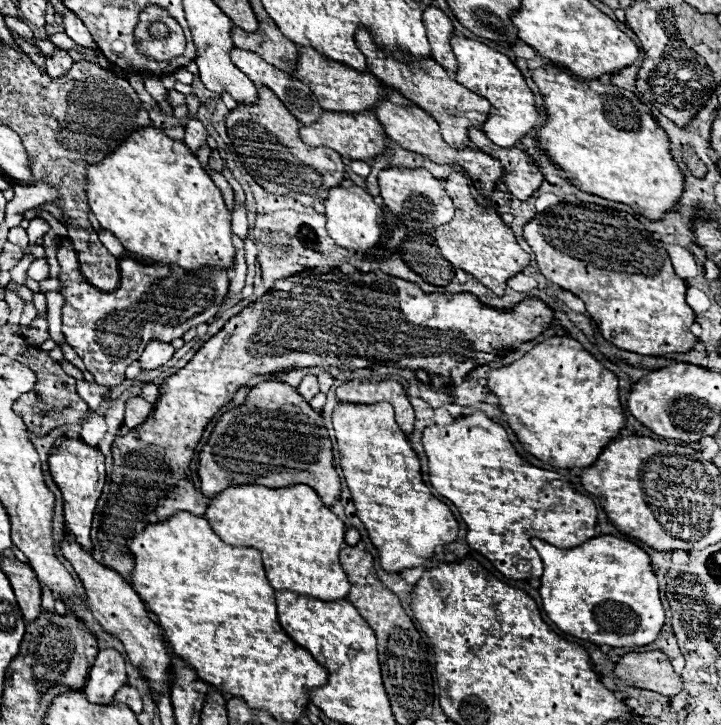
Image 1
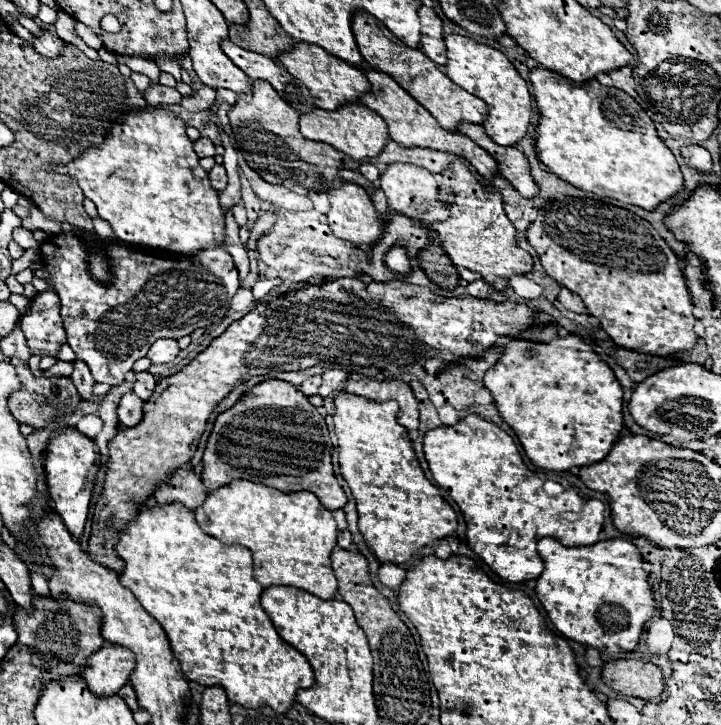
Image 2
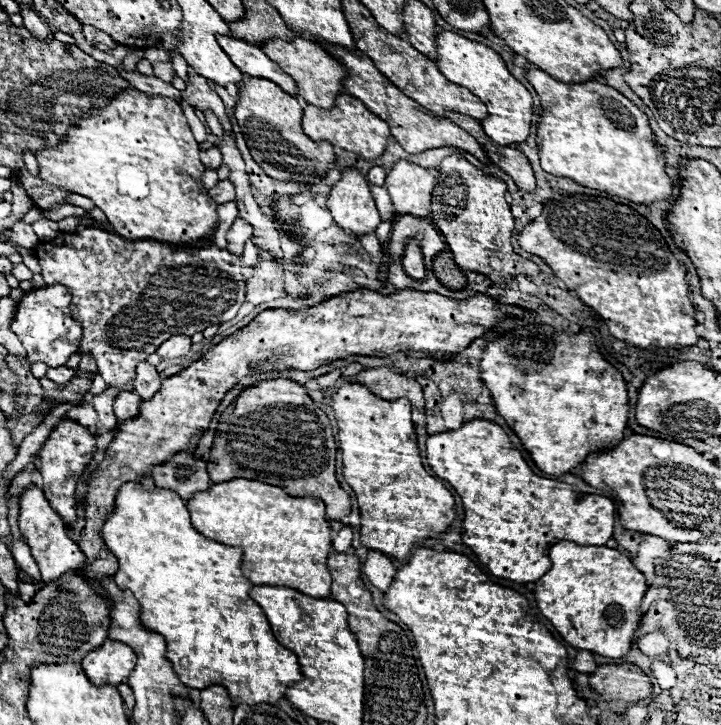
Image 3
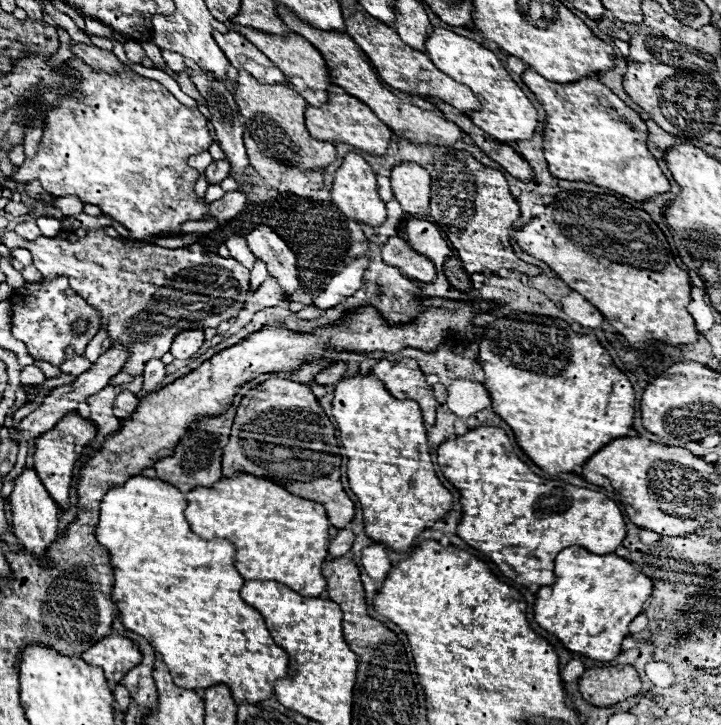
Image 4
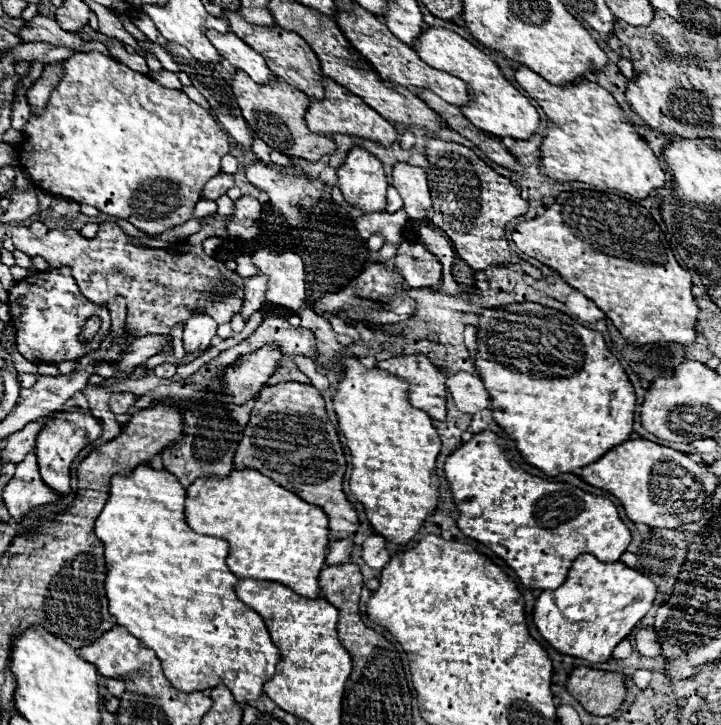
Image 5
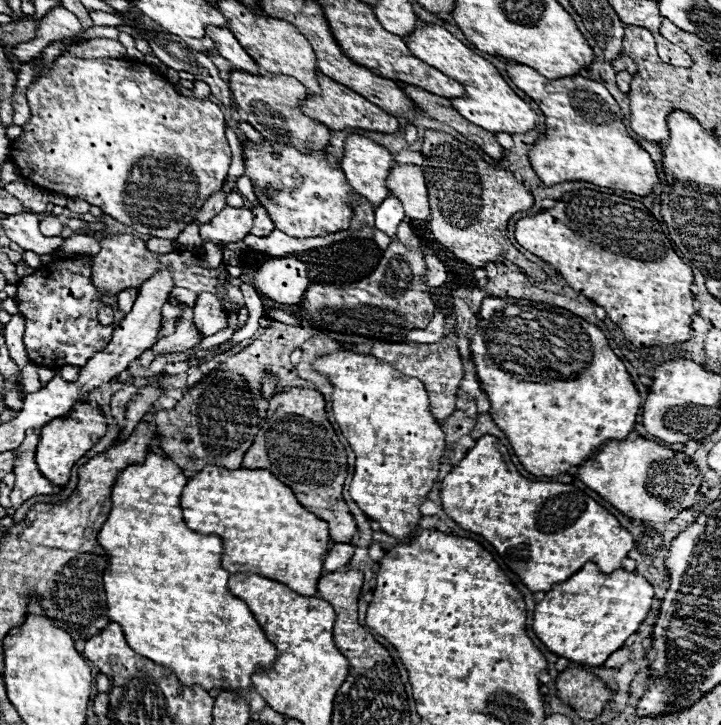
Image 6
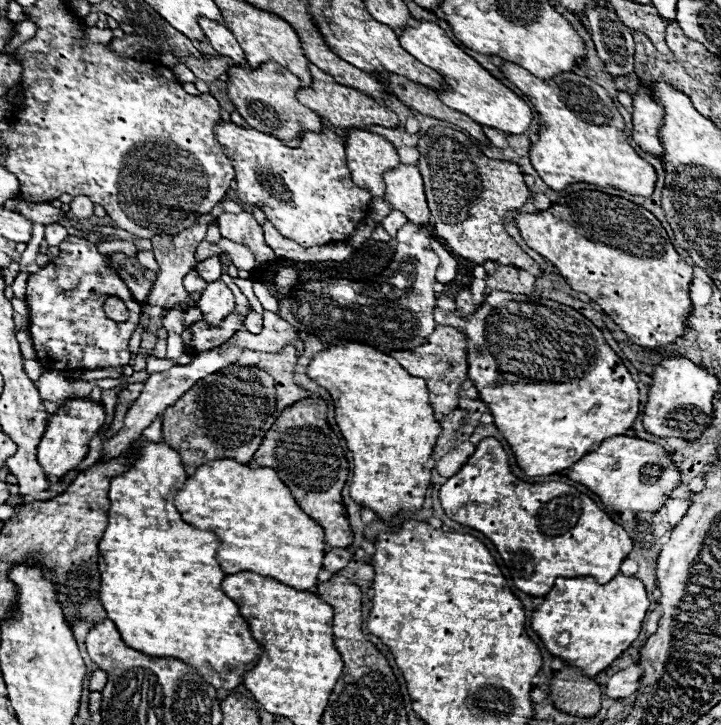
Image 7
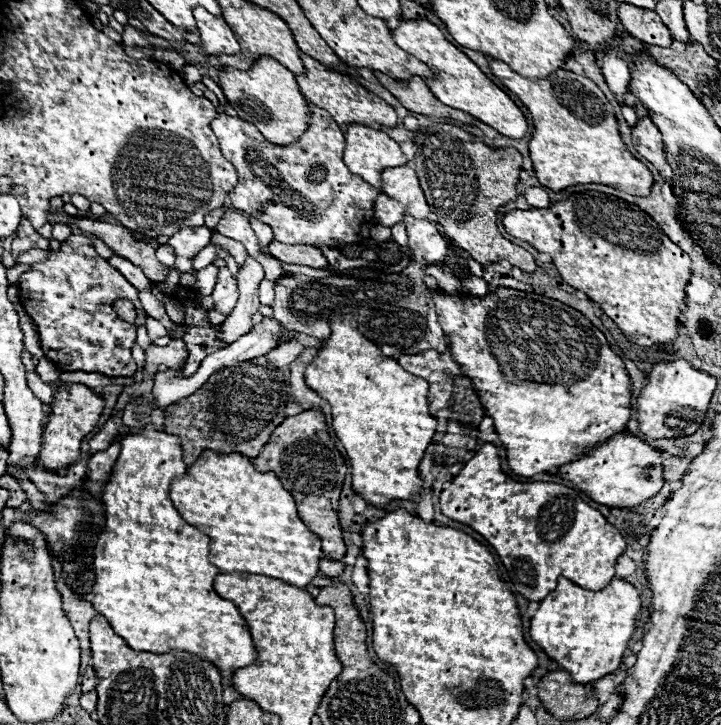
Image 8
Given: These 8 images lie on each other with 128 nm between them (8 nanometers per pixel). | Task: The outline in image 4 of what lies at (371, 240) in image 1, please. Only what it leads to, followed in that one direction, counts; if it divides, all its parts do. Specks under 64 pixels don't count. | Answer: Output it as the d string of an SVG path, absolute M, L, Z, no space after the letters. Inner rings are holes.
M354 152L344 156L342 166L334 174L332 202L350 220L358 220L358 222L364 222L370 226L380 226L386 220L386 204L380 200L380 196L376 192L376 172L362 156L358 156Z

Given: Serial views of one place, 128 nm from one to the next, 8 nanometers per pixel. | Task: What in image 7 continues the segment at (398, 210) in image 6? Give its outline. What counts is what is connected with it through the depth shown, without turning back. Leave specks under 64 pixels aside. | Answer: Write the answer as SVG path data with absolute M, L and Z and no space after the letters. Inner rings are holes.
M392 210L392 212L382 220L382 226L386 228L386 232L388 232L392 238L396 238L398 228L400 228L402 224L406 224L406 222L408 222L408 220L406 220L406 216L402 216L402 212Z

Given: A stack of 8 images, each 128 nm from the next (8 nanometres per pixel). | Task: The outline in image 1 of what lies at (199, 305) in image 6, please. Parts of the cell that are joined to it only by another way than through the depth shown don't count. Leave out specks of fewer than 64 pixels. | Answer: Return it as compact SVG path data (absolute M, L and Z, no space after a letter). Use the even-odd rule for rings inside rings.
M152 340L140 356L142 370L154 370L158 366L164 366L174 356L174 352L176 350L172 344L162 342L162 340Z

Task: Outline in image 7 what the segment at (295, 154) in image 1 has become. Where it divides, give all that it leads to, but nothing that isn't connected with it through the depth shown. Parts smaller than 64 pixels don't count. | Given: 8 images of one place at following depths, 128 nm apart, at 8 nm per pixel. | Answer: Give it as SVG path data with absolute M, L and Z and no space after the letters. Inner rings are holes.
M274 62L260 64L254 70L244 70L238 66L232 66L228 70L226 92L232 104L236 106L236 110L240 112L240 116L248 122L248 126L276 136L290 148L300 144L302 132L316 132L322 128L320 118L314 112L310 112L310 108L298 102L296 98L298 88L300 88L300 80L292 72L288 72L286 68Z

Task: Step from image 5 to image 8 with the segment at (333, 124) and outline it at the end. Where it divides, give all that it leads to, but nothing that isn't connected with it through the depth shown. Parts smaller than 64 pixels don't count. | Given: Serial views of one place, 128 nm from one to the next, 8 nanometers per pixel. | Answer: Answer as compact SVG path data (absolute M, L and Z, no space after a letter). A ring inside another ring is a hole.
M300 54L306 72L296 76L300 92L304 94L304 98L312 104L316 104L318 108L326 110L332 114L332 118L344 126L344 124L364 124L364 126L388 126L394 128L396 126L396 110L386 104L380 96L376 96L374 92L366 90L364 86L360 86L356 80L352 80L346 74L336 72L334 68L326 68L322 66L318 60L314 60L308 54Z

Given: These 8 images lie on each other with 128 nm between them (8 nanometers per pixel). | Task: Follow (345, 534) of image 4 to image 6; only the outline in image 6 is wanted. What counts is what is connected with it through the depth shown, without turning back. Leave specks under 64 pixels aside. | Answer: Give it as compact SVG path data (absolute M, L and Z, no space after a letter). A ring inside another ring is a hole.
M334 544L324 558L324 572L336 572L344 568L352 556L354 556L352 544Z

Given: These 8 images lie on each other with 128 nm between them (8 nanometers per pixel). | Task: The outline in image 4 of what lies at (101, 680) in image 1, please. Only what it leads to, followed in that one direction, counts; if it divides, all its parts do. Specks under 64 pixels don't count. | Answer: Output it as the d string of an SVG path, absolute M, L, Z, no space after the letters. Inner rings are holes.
M112 632L82 652L82 660L92 666L100 666L106 680L122 680L128 670L142 662L142 652L130 638Z

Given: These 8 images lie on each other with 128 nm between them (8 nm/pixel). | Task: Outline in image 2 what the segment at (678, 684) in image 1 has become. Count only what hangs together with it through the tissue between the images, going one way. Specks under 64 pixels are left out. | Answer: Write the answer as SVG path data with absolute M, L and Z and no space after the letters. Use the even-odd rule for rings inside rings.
M610 660L602 668L602 682L616 694L634 698L656 698L664 692L664 676L646 660Z

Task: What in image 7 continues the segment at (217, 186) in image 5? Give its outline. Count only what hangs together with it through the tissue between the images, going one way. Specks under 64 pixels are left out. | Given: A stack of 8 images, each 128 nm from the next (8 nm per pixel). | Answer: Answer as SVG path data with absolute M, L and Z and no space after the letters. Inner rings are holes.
M206 214L206 216L200 216L194 226L190 226L190 228L186 228L186 230L174 234L174 236L160 234L160 236L152 238L152 250L154 250L154 256L156 256L158 264L160 264L160 274L158 274L158 278L156 278L152 290L150 290L150 296L148 296L150 302L142 306L142 312L146 312L150 316L148 332L156 334L158 328L162 328L162 318L166 316L168 308L172 308L176 304L182 304L182 302L186 302L188 306L196 306L196 300L190 300L190 292L182 286L182 280L190 270L194 270L194 266L196 266L196 258L194 258L196 248L204 240L206 230L208 230L210 224L212 224L212 216Z

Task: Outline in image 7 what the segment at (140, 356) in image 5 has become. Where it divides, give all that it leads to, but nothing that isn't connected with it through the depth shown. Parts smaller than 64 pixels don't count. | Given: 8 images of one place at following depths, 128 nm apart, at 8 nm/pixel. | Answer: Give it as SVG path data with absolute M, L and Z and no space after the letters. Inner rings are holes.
M236 310L230 312L230 316L226 316L226 320L222 320L222 324L214 326L214 324L206 324L206 322L196 322L192 324L192 348L196 352L206 352L210 348L216 348L220 344L224 344L226 340L230 340L238 330L244 330L244 320L246 320L248 312L238 314Z

